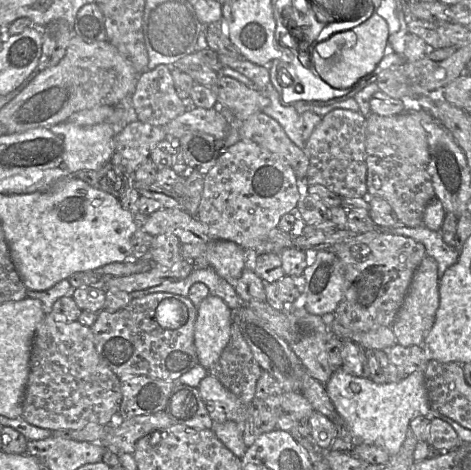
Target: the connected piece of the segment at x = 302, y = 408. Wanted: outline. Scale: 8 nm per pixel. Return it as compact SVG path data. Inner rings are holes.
M283 392L277 428L291 435L310 436L309 419L314 412L311 403L301 392Z

